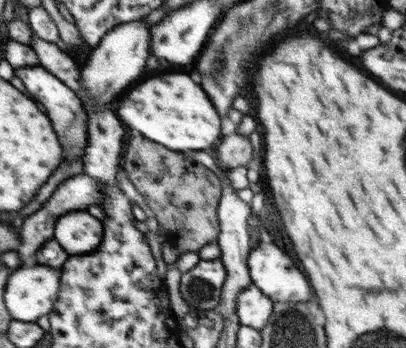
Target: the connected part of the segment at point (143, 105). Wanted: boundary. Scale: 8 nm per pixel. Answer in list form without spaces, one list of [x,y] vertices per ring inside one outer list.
[[[183,73],[153,77],[139,83],[119,101],[119,115],[129,127],[171,151],[189,154],[199,149],[209,150],[219,137],[219,117],[213,105],[201,87]]]

